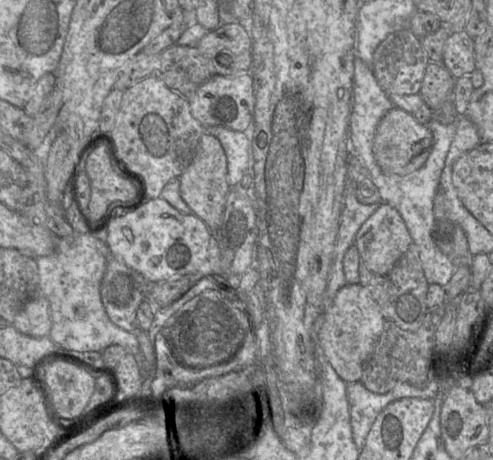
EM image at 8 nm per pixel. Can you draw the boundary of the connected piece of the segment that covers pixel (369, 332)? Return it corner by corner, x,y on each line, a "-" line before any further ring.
346,283
313,327
314,358
318,345
337,374
346,382
360,381
363,366
383,331
385,318
370,291
359,284

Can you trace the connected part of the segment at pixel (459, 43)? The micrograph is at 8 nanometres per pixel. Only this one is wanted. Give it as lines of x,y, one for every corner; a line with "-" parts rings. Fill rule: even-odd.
465,31
449,35
444,43
441,63
455,79
462,76
471,77
476,70
474,39

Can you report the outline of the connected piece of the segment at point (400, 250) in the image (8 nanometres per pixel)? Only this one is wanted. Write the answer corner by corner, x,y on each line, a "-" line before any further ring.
381,202
358,230
354,244
366,267
374,274
385,275
412,244
412,238
399,212
388,203

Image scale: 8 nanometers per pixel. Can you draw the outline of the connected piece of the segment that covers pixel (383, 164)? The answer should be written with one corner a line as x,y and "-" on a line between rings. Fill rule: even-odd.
399,107
390,109
380,120
374,140
373,153
380,169
389,176
401,177
419,169
427,160
433,145
431,131

